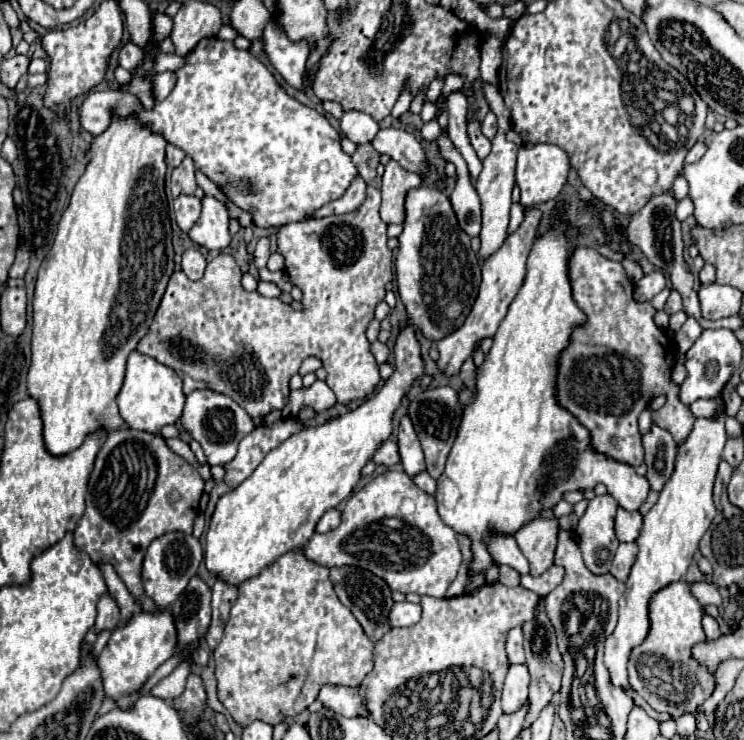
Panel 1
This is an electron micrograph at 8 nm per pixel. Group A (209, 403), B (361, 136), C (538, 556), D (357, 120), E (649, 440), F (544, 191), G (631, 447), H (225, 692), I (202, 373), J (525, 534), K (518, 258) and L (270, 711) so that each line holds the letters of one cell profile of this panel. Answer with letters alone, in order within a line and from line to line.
A
B D
C J
E
F
G
H L
I
K

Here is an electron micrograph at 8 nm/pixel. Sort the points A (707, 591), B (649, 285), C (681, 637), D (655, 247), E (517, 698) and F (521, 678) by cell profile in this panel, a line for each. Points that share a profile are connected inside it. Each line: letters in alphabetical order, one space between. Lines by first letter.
A
B
C
D
E F

